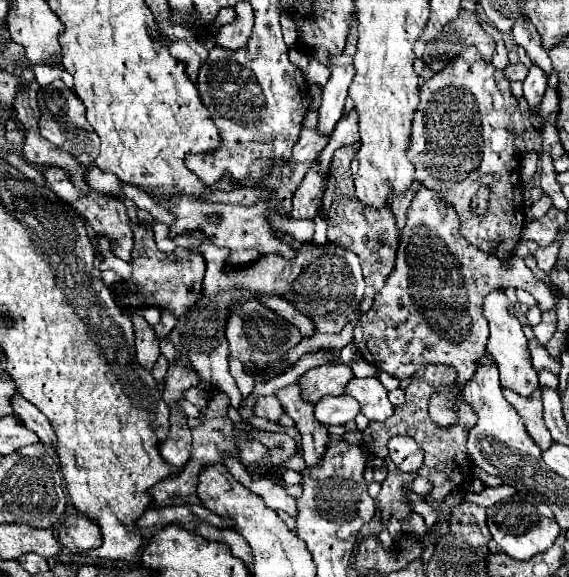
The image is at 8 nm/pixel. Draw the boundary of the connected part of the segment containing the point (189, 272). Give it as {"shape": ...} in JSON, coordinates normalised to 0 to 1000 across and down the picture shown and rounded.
{"shape":[[[250,385],[232,388],[232,402],[236,402],[236,433],[232,433],[232,451],[228,451],[232,478],[204,492],[197,506],[207,530],[221,544],[232,544],[260,530],[278,530],[281,537],[292,537],[306,544],[309,551],[320,548],[330,534],[337,534],[337,527],[351,513],[351,499],[355,499],[351,447],[355,440],[334,437],[330,430],[309,430],[306,437],[288,440],[274,426],[271,399],[264,388],[250,388]]]}

